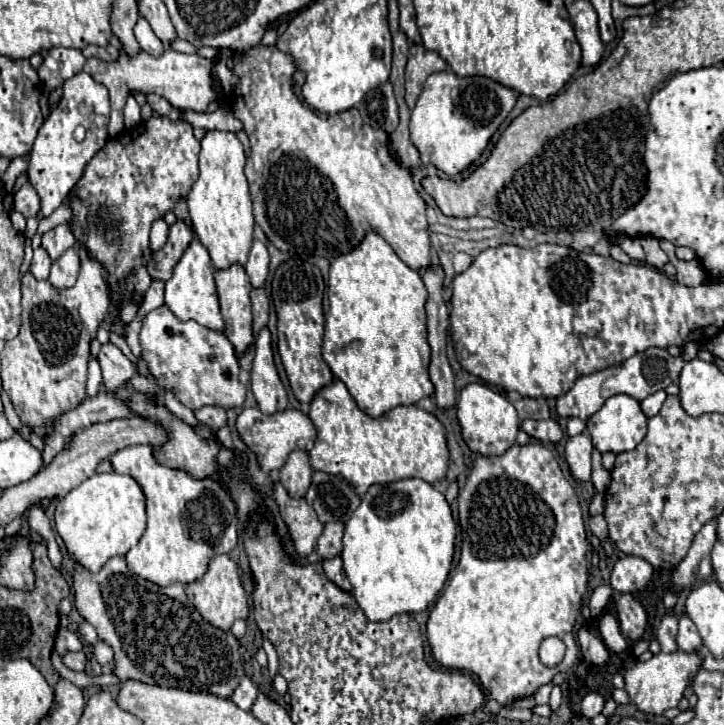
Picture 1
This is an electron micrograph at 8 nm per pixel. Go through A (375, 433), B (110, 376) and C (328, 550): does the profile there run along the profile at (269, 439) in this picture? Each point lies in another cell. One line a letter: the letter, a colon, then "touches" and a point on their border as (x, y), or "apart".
A: touches (315, 429)
B: apart
C: apart

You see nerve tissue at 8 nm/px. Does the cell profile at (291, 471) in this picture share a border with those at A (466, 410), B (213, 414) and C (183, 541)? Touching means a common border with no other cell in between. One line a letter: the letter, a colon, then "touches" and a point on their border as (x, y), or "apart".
A: apart
B: apart
C: apart

